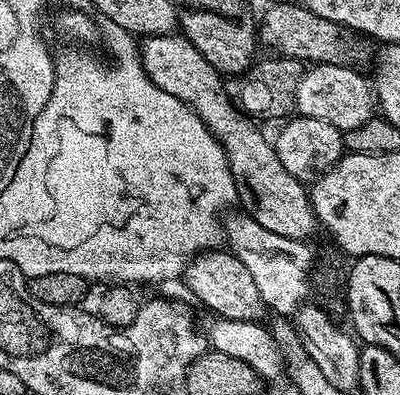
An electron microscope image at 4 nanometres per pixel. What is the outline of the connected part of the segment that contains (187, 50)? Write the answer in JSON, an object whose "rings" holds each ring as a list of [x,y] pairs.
{"rings":[[[178,32],[146,38],[139,50],[139,58],[143,61],[145,75],[149,75],[149,79],[161,87],[161,91],[188,105],[221,143],[229,171],[235,180],[238,204],[243,204],[242,212],[261,223],[265,231],[273,231],[273,235],[310,242],[317,230],[317,218],[315,208],[311,206],[308,186],[285,171],[281,159],[277,159],[272,138],[266,137],[255,126],[258,124],[228,95],[224,78],[211,66],[209,59],[205,59],[205,55],[193,47],[188,37]]]}

